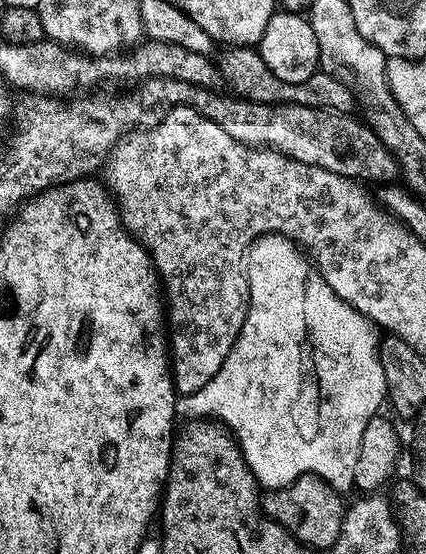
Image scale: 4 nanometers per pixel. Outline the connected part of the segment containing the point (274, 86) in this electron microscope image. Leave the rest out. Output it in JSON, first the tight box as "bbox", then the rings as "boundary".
{"bbox":[221,47,357,114],"boundary":[[[235,47],[227,51],[223,61],[221,60],[221,77],[224,82],[228,81],[231,84],[232,89],[230,90],[245,101],[256,101],[266,105],[304,105],[314,109],[329,109],[346,114],[350,114],[351,108],[356,108],[357,105],[355,94],[351,92],[348,85],[322,71],[314,73],[309,79],[305,79],[305,83],[285,83],[285,79],[277,79],[277,75],[273,75],[273,71],[269,71],[269,67],[265,67],[265,59],[261,59],[259,50],[255,47]]]}

